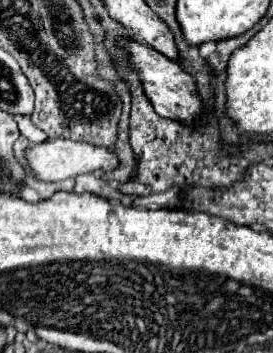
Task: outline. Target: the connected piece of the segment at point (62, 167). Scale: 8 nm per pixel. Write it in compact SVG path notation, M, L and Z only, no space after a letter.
M61 138L31 146L25 152L25 158L27 158L33 174L39 180L47 180L47 182L59 182L65 178L75 178L75 176L87 174L87 172L111 172L119 166L119 160L111 148L93 146L93 144L85 144L85 142L73 142L73 140L61 140Z

